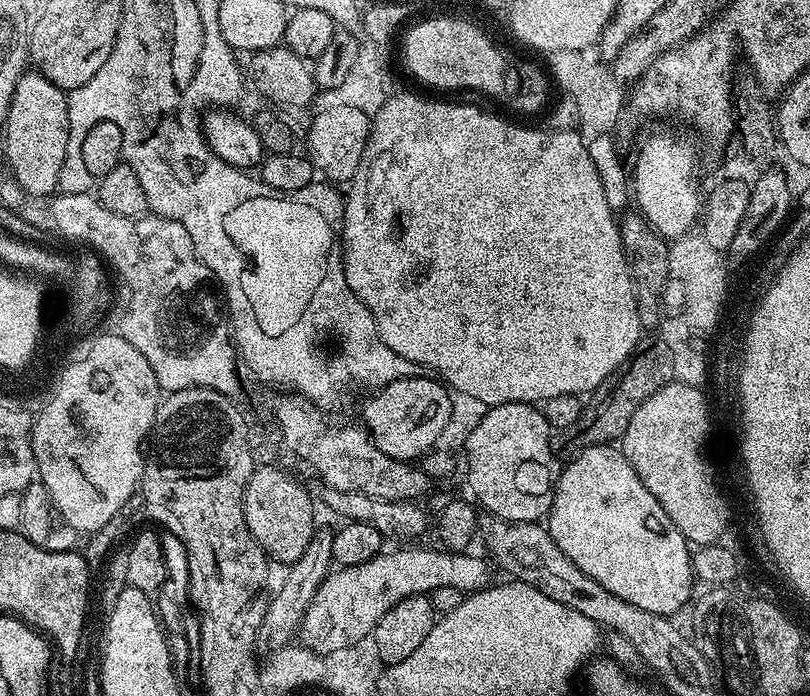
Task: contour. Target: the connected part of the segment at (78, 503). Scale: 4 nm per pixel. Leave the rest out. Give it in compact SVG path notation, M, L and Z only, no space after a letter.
M119 334L111 335L97 335L92 340L96 348L89 353L87 360L81 361L77 367L67 372L63 384L60 385L60 394L52 407L48 408L47 414L43 415L43 419L40 419L39 427L36 428L36 454L39 456L36 470L39 483L43 484L45 491L50 494L52 508L58 513L59 519L70 528L96 528L100 527L100 524L108 528L116 520L112 512L119 511L123 513L125 508L132 504L132 501L128 499L128 495L132 492L132 486L135 483L138 484L138 477L141 473L137 441L140 441L140 437L144 435L145 428L149 428L154 422L162 399L162 389L158 378L154 378L154 370L150 370L150 362L146 362L146 358L142 358L142 354L138 354L138 350L134 350L134 346L130 342L126 342L126 338L122 338Z

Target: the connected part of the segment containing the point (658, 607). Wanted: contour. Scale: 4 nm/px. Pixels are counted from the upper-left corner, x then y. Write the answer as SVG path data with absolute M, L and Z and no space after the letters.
M612 444L590 446L575 453L569 460L572 461L565 468L563 465L562 471L556 477L556 490L552 493L552 509L546 517L548 533L550 538L554 538L558 550L562 550L562 554L566 554L566 558L570 558L570 562L574 562L574 566L578 566L578 570L590 574L590 578L594 578L594 582L598 582L598 586L606 586L606 590L610 590L610 594L618 594L618 598L622 598L622 602L630 602L630 606L650 610L650 614L658 614L669 618L675 617L675 612L688 599L690 599L689 601L693 599L692 552L688 539L680 533L678 526L674 526L674 522L670 522L670 514L666 514L666 510L662 510L662 502L658 502L658 498L654 498L654 494L650 494L650 490L646 490L646 486L642 486L642 478L638 478L638 474L634 474L634 466L630 466L630 462L619 447Z

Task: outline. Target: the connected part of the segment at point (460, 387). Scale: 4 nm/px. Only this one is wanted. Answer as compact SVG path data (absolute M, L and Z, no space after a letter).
M402 91L390 95L392 97L376 109L364 158L350 181L352 189L348 196L346 192L342 221L346 282L370 310L382 342L402 359L435 374L453 393L470 394L470 398L478 398L478 402L489 406L536 406L559 395L579 397L582 392L594 391L627 361L625 353L634 350L639 338L631 266L624 252L617 217L612 217L612 208L604 193L605 177L595 168L585 137L573 130L547 132L544 128L523 128L472 104L447 104L444 100L431 100L428 96Z

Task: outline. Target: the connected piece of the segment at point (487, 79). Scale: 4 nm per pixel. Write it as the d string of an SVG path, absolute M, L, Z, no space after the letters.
M453 20L411 26L404 36L404 64L416 80L432 88L473 88L476 92L501 91L506 80L504 52L494 50L488 40L468 24Z

